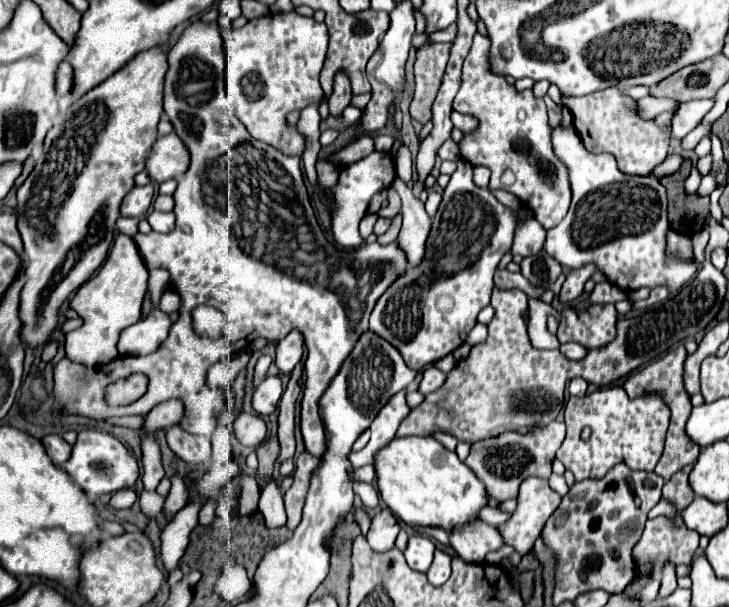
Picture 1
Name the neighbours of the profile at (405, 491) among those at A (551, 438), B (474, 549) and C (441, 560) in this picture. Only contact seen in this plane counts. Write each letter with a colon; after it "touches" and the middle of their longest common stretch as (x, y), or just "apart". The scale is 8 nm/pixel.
A: touches (477, 477)
B: touches (462, 523)
C: apart

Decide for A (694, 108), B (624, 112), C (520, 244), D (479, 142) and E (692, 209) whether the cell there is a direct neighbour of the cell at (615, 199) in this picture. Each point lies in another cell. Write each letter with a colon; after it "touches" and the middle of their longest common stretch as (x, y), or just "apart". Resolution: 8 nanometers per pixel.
A: apart
B: touches (605, 152)
C: touches (545, 239)
D: touches (562, 162)
E: touches (667, 201)

